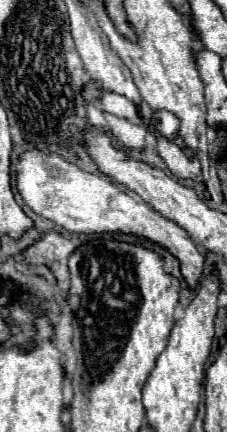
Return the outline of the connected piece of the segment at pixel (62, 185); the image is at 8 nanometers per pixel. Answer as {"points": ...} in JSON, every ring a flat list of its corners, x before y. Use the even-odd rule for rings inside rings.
{"points":[[32,150,20,156,16,186,26,206,30,206,36,214,72,234,130,234,142,236,162,246,174,258,178,258,180,272,188,288,198,288,198,282,204,272,204,252,196,248,192,238,178,224,164,218,160,212,152,210,138,196,126,192,122,184,114,184,96,174,88,174,78,166,66,162,58,154]]}

